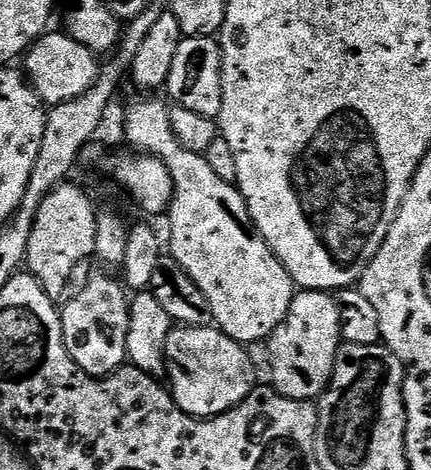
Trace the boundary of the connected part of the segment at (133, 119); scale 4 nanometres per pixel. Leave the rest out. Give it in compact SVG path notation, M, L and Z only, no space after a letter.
M144 95L141 101L132 101L128 105L128 110L124 113L124 137L129 141L133 150L141 153L149 153L151 157L157 157L162 163L166 163L166 171L170 171L170 177L174 179L174 195L172 201L168 205L166 220L168 220L168 237L166 233L166 245L170 248L170 256L178 262L182 267L182 271L186 271L186 275L190 275L190 279L194 279L194 283L198 287L198 291L202 291L202 295L206 295L206 303L210 303L210 311L212 312L212 320L215 328L221 329L230 339L240 342L241 345L251 346L251 341L267 342L272 336L272 332L278 328L286 319L288 308L294 296L294 286L292 277L286 271L286 267L272 253L271 247L264 242L264 237L256 230L256 225L252 221L252 216L248 210L248 204L245 203L243 195L240 194L239 188L233 182L218 179L218 175L214 175L214 170L210 168L210 163L204 158L204 154L195 153L194 151L186 151L182 147L182 143L178 143L178 139L174 135L174 127L170 127L170 115L168 114L169 106L163 105L159 101L159 96Z

